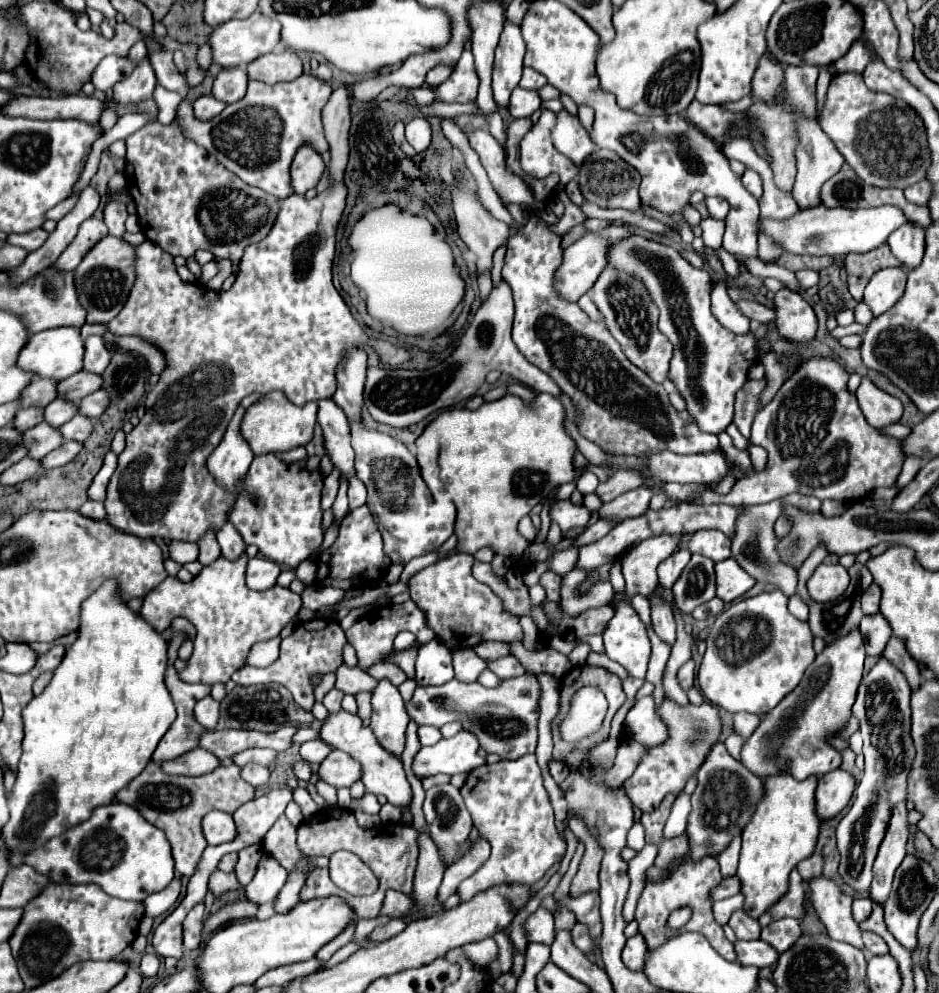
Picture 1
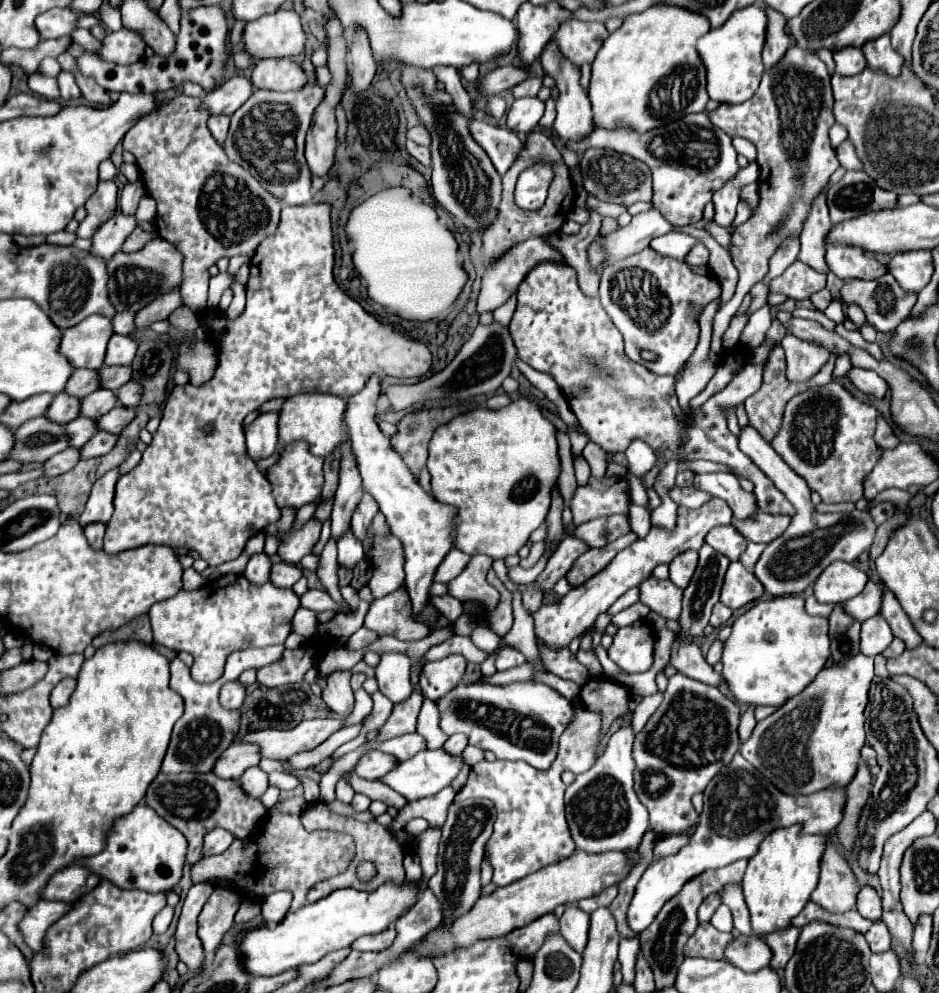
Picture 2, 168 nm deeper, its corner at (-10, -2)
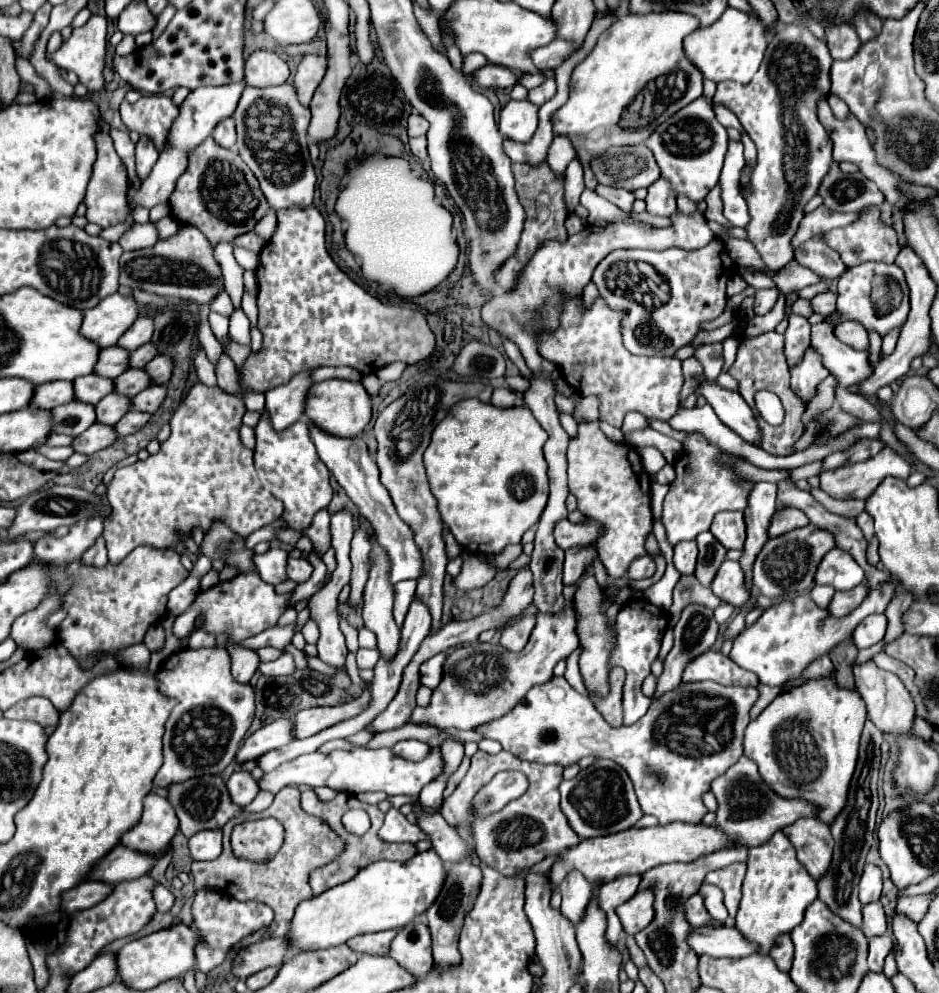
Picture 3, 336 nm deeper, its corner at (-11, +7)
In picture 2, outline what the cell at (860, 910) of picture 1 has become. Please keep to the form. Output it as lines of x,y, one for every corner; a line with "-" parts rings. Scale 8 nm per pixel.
861,887
857,893
857,911
871,921
881,919
881,897
873,887

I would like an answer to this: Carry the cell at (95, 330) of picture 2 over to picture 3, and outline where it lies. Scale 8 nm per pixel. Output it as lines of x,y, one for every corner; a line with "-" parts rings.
114,294
104,298
96,308
84,312
80,334
100,348
108,348
118,342
118,338
128,330
136,316
138,304
132,298

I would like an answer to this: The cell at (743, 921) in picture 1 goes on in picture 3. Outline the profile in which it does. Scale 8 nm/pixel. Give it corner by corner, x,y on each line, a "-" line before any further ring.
730,864
722,870
714,870
714,872
706,874
706,882
718,886
724,892
724,904
728,908
730,918
734,918
740,908
744,872
746,872
746,864

